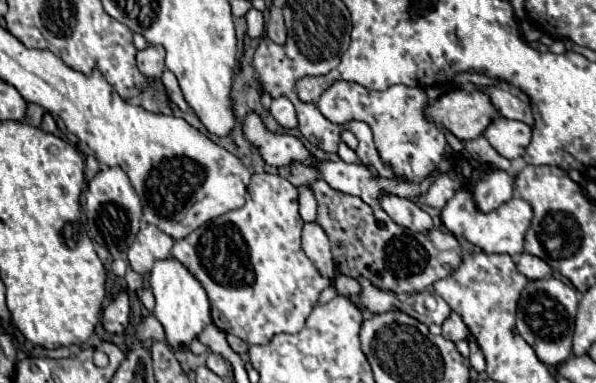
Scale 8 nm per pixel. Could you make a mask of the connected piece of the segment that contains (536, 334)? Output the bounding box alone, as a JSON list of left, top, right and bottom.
[516,279,578,365]

